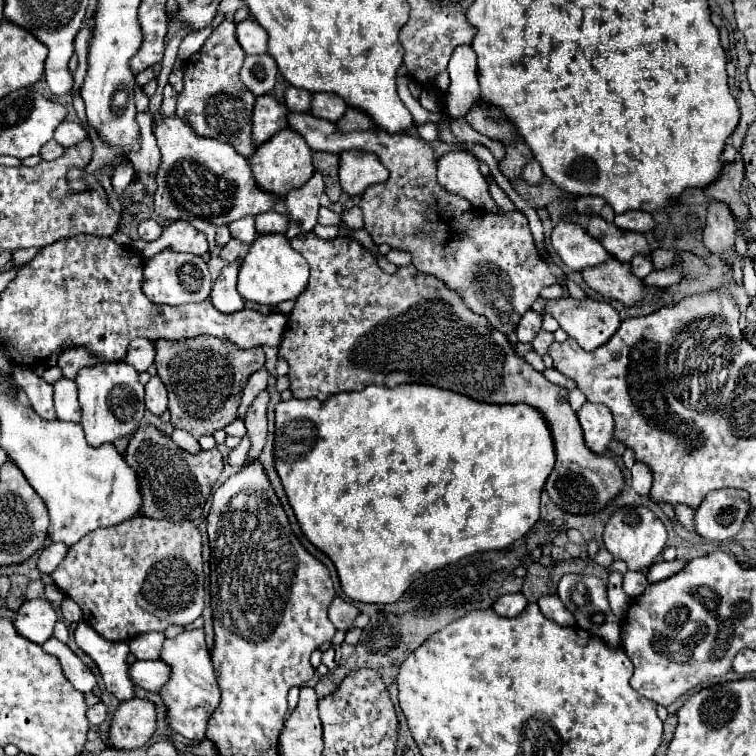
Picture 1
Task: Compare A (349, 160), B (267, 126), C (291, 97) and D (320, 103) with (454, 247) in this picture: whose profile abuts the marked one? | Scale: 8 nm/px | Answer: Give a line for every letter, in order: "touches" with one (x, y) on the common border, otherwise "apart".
A: touches (379, 160)
B: touches (286, 119)
C: touches (297, 111)
D: touches (321, 118)

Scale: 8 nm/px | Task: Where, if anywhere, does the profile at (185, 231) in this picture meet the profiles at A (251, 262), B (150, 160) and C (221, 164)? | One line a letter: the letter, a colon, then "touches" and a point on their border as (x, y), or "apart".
A: apart
B: apart
C: touches (197, 230)

